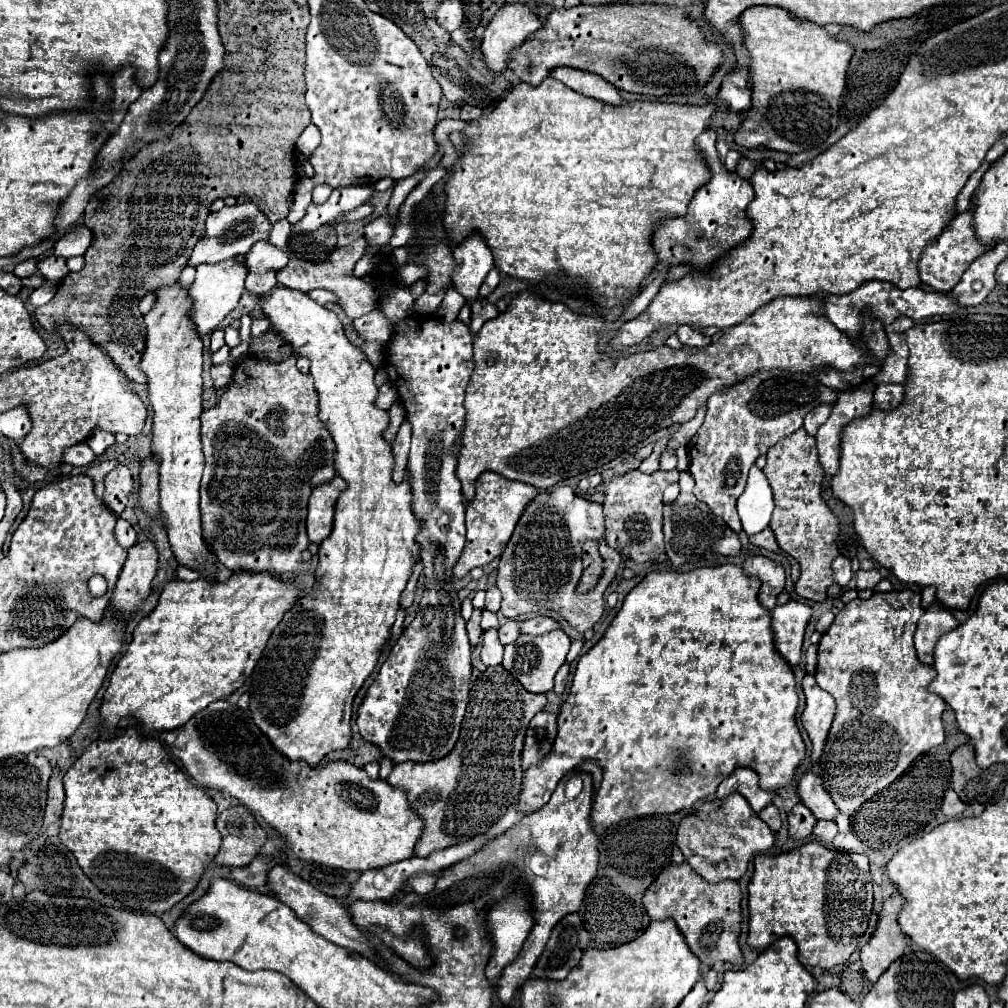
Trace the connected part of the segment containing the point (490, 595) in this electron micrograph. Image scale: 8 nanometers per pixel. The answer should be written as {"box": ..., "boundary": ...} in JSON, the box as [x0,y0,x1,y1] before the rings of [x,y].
{"box":[486,587,500,613],"boundary":[[[498,587],[486,589],[486,609],[492,611],[492,613],[500,611],[500,591],[498,591]]]}

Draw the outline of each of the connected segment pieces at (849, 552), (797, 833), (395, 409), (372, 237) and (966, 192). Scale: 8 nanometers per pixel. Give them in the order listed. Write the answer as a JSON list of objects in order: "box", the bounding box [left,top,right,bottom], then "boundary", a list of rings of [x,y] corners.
[{"box":[822,477,860,557],"boundary":[[[824,477],[822,479],[822,499],[826,501],[826,505],[840,519],[840,537],[838,537],[838,549],[840,549],[840,553],[846,555],[846,557],[854,557],[856,551],[858,551],[858,547],[860,547],[860,537],[854,531],[854,517],[852,517],[852,511],[842,501],[838,501],[838,499],[832,497],[830,479],[832,477]]]},{"box":[788,803,816,839],"boundary":[[[802,803],[794,805],[794,809],[788,815],[788,831],[794,839],[806,839],[812,833],[814,823],[816,823],[816,817]]]},{"box":[384,401,406,443],"boundary":[[[396,401],[396,403],[388,409],[388,419],[390,419],[390,423],[388,423],[388,429],[386,429],[386,433],[384,433],[384,441],[386,441],[386,443],[392,443],[392,441],[394,441],[394,437],[396,437],[396,433],[398,433],[400,425],[402,425],[402,421],[404,421],[404,417],[406,417],[404,407],[402,407],[400,401]]]},{"box":[366,213,394,245],"boundary":[[[388,213],[366,225],[366,241],[370,245],[388,245],[392,235],[394,235],[394,227],[390,227]]]},{"box":[954,161,989,217],"boundary":[[[983,161],[982,165],[976,170],[969,178],[968,182],[959,193],[957,200],[956,200],[956,213],[954,217],[964,213],[967,211],[970,205],[971,195],[977,188],[977,182],[979,182],[985,173],[985,169],[989,167],[986,161]]]}]

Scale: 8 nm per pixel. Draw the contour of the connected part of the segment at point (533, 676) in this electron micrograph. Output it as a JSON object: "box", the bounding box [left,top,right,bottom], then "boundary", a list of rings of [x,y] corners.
{"box":[504,629,570,693],"boundary":[[[558,629],[550,631],[548,635],[534,637],[534,635],[522,635],[514,643],[506,645],[504,651],[504,669],[508,669],[530,693],[548,693],[554,687],[554,675],[560,669],[560,665],[566,661],[566,653],[570,649],[570,637]]]}

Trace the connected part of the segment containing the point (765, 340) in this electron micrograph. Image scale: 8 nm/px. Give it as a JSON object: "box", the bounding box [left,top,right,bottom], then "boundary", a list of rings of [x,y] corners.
{"box":[458,295,872,501],"boundary":[[[520,295],[520,297],[512,299],[508,309],[504,313],[500,313],[498,317],[486,321],[482,325],[482,329],[478,331],[478,337],[474,339],[474,361],[476,361],[476,367],[474,367],[470,383],[466,387],[464,407],[466,407],[466,417],[468,419],[466,419],[466,429],[464,429],[464,437],[462,437],[464,445],[460,449],[460,459],[458,459],[458,479],[462,481],[462,495],[464,495],[464,499],[466,501],[472,499],[472,495],[474,495],[474,481],[486,471],[496,471],[498,475],[504,475],[504,477],[510,477],[510,479],[534,485],[538,489],[548,489],[548,487],[554,487],[556,483],[560,483],[560,481],[564,481],[568,477],[576,477],[580,473],[592,471],[592,469],[600,467],[602,463],[608,463],[608,461],[616,459],[618,455],[622,455],[624,451],[634,447],[636,443],[642,443],[646,437],[650,437],[658,429],[670,427],[674,423],[690,421],[696,415],[696,409],[700,405],[704,405],[714,391],[720,391],[722,387],[734,385],[740,379],[744,379],[744,375],[752,375],[758,369],[780,367],[780,369],[788,369],[788,371],[812,373],[812,371],[816,371],[820,367],[834,367],[834,369],[840,369],[840,371],[852,371],[856,367],[856,363],[872,361],[858,347],[854,347],[850,343],[846,333],[838,331],[826,319],[824,309],[822,309],[824,305],[820,305],[820,301],[822,301],[820,297],[778,297],[772,303],[760,307],[756,313],[752,313],[740,325],[734,325],[734,327],[726,329],[724,335],[716,343],[710,343],[704,349],[682,347],[680,351],[674,351],[668,345],[662,345],[662,347],[646,351],[646,353],[634,353],[634,355],[628,355],[628,357],[620,357],[620,361],[618,361],[618,359],[612,359],[606,353],[598,353],[598,349],[596,349],[598,339],[600,339],[600,331],[604,327],[604,319],[602,317],[578,315],[578,313],[572,313],[570,309],[566,309],[564,305],[556,305],[556,303],[546,301],[542,297],[536,297],[536,295]]]}

